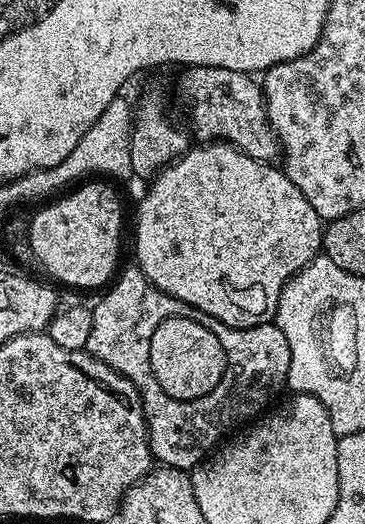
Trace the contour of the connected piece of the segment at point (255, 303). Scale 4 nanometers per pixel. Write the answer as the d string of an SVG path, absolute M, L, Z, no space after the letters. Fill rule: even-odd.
M210 142L205 146L194 147L198 148L192 149L191 147L157 175L157 178L150 184L152 185L150 193L138 204L137 267L146 272L151 283L170 292L175 299L181 300L182 298L186 303L199 308L205 317L212 316L233 329L251 328L257 324L273 321L278 310L278 299L287 280L305 268L315 256L322 252L323 217L316 214L308 198L300 194L298 187L286 177L281 167L273 168L275 166L273 163L257 160L254 156L239 152L237 148L225 142Z

